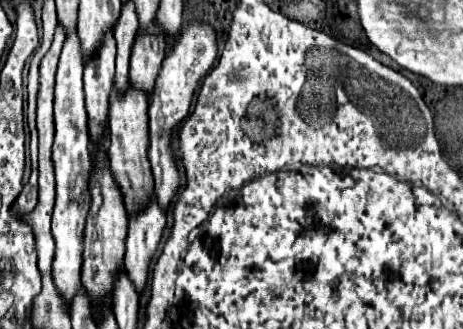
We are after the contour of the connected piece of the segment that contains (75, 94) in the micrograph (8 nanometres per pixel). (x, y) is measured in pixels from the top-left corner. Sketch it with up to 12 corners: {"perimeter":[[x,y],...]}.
{"perimeter":[[65,38],[55,84],[53,276],[69,304],[81,284],[89,210],[83,52]]}

